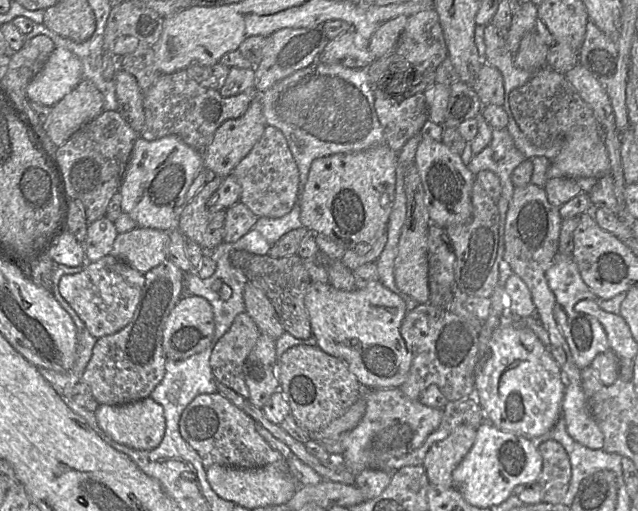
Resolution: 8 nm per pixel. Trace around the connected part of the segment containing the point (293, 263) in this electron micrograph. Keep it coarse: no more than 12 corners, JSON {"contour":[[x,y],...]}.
{"contour":[[244,250],[231,263],[265,292],[285,332],[313,336],[311,278],[298,254]]}

